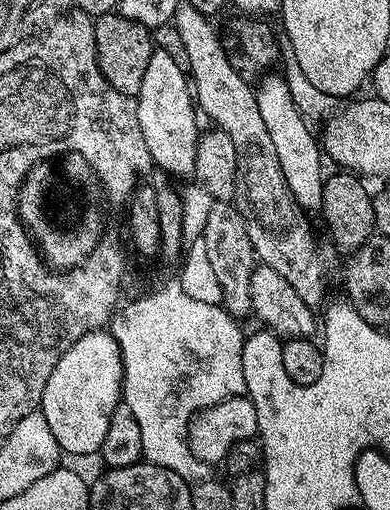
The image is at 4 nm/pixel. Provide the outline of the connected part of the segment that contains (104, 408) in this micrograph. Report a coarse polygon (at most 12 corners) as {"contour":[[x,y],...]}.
{"contour":[[109,330],[56,361],[40,410],[69,455],[101,452],[122,403]]}

